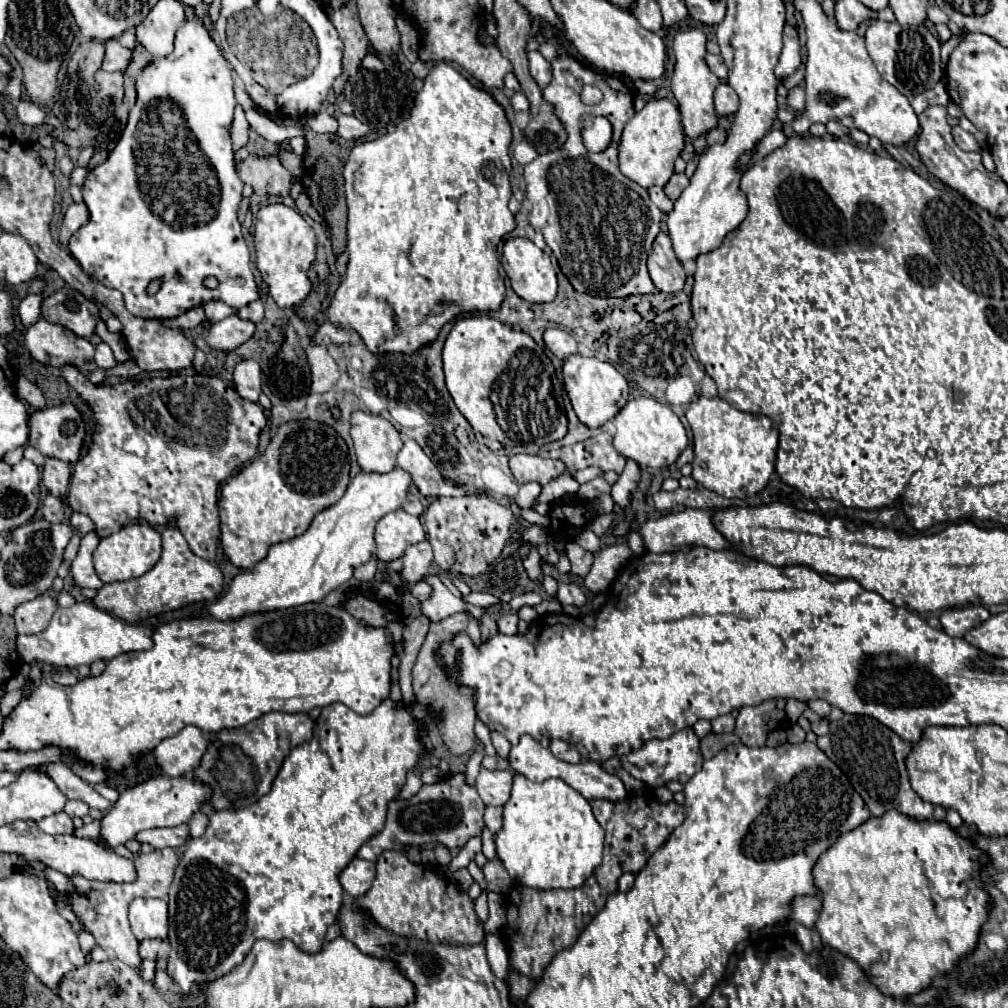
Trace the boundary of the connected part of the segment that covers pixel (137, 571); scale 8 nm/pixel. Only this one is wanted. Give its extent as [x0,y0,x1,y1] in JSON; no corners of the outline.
[94,524,162,582]

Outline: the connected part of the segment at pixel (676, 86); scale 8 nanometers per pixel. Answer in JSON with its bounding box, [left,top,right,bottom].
[672,28,720,140]

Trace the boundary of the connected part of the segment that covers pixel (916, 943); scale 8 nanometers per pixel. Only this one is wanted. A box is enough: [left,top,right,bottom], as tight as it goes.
[814,810,992,998]

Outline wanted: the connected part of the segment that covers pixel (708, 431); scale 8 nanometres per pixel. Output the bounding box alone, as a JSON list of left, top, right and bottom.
[686,398,778,498]

